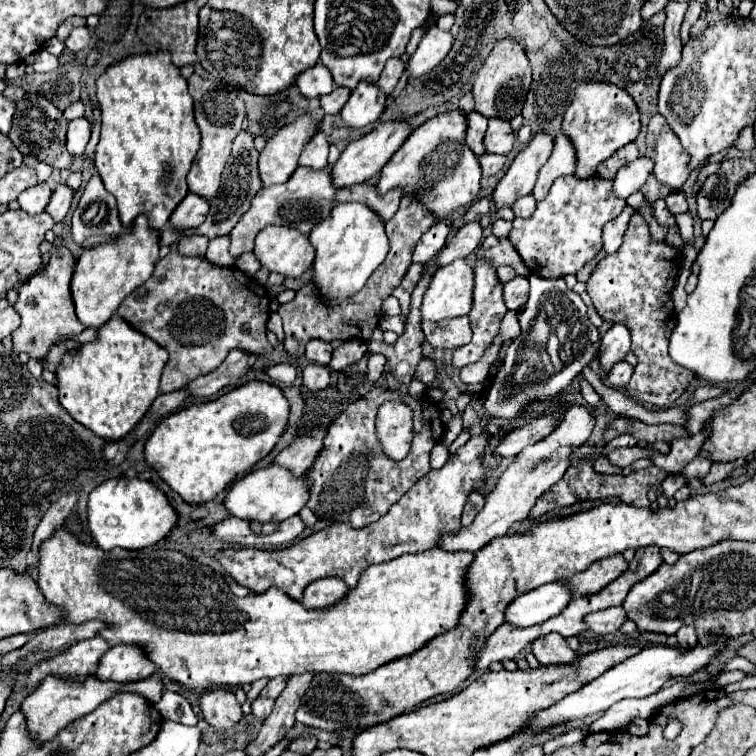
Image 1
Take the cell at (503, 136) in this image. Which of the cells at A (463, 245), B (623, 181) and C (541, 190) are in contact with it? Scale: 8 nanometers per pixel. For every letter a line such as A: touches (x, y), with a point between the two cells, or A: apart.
A: apart
B: apart
C: apart

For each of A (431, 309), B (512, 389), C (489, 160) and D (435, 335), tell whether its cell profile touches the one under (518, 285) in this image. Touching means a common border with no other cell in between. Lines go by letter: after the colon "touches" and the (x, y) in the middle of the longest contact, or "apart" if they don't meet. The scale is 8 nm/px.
A: apart
B: touches (527, 296)
C: apart
D: apart

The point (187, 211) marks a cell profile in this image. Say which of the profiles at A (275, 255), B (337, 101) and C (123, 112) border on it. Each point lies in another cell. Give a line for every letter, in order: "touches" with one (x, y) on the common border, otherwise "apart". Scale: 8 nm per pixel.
A: apart
B: apart
C: touches (176, 207)

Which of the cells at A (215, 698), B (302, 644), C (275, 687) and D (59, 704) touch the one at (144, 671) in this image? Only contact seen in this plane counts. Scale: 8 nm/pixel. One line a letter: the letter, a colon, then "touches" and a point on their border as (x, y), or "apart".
A: apart
B: touches (143, 649)
C: apart
D: touches (124, 683)

